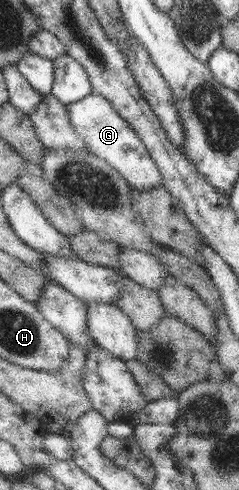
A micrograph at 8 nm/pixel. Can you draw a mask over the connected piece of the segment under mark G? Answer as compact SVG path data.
M90 93L78 102L66 104L70 122L76 134L84 139L88 150L102 157L108 165L119 172L134 191L148 191L162 184L160 171L138 138L134 129L114 110L114 107L99 94Z

